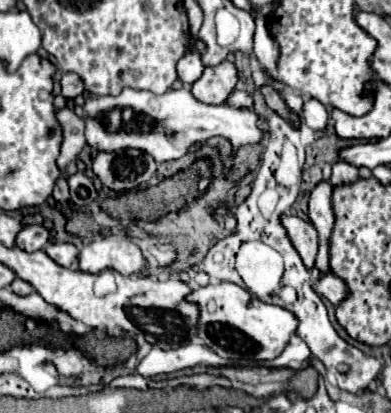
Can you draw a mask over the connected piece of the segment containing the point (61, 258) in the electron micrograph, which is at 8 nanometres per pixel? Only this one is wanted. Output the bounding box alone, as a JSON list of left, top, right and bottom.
[45,244,79,268]

